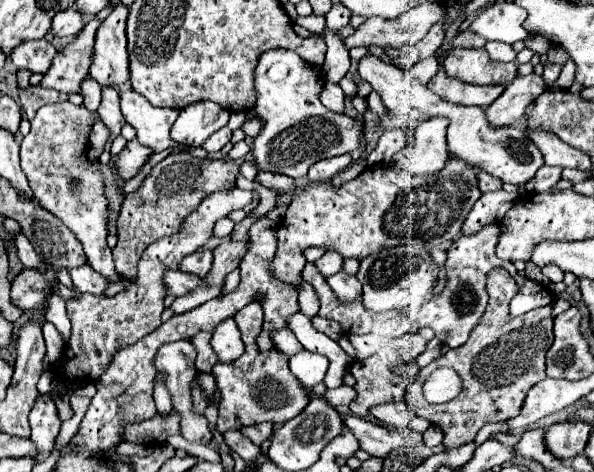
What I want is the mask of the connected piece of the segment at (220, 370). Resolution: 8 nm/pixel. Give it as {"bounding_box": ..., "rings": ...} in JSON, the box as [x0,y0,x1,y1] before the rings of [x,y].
{"bounding_box":[212,302,310,430],"rings":[[[256,302],[246,304],[240,312],[234,314],[236,326],[242,334],[244,354],[232,362],[220,362],[212,368],[212,376],[220,390],[220,406],[218,406],[218,422],[216,426],[226,426],[240,430],[242,426],[252,426],[260,422],[284,424],[298,416],[304,406],[310,402],[304,384],[290,372],[288,358],[280,350],[272,348],[268,354],[262,354],[256,338],[262,328],[262,306]]]}

